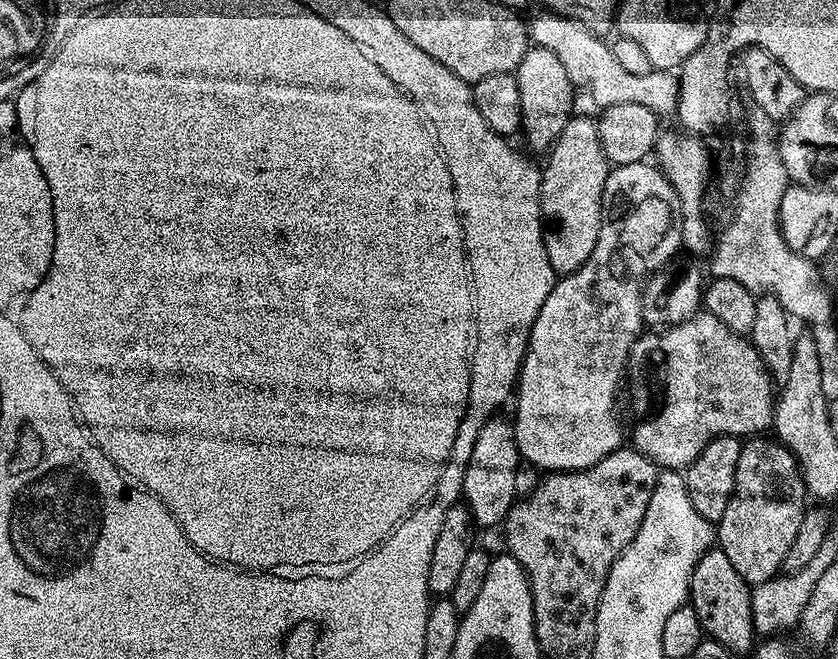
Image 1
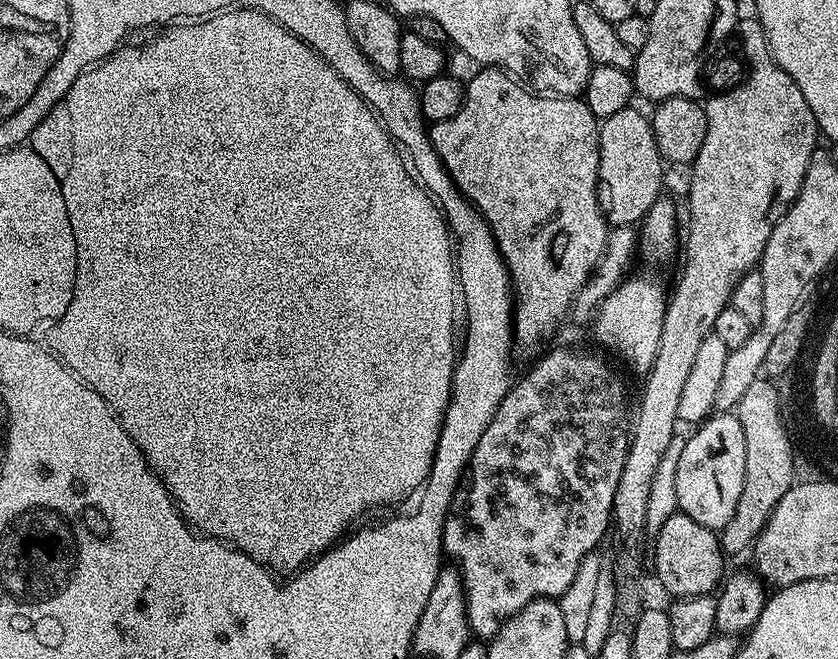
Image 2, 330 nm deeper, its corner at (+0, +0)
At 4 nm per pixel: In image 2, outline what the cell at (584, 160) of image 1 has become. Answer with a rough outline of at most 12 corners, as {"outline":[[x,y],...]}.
{"outline":[[629,106],[600,124],[598,202],[639,225],[661,199],[665,159]]}

